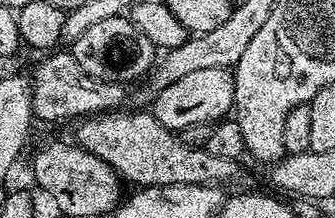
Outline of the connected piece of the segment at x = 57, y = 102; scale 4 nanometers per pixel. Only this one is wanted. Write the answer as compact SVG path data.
M56 51L51 55L45 56L48 58L37 67L36 78L33 76L30 81L32 87L32 116L37 122L68 121L71 117L87 119L93 115L106 115L121 108L119 105L123 103L124 91L126 91L124 85L110 83L102 79L94 79L90 75L86 75L86 71L82 71L82 67L78 67L78 63L72 58L71 52L60 52Z

